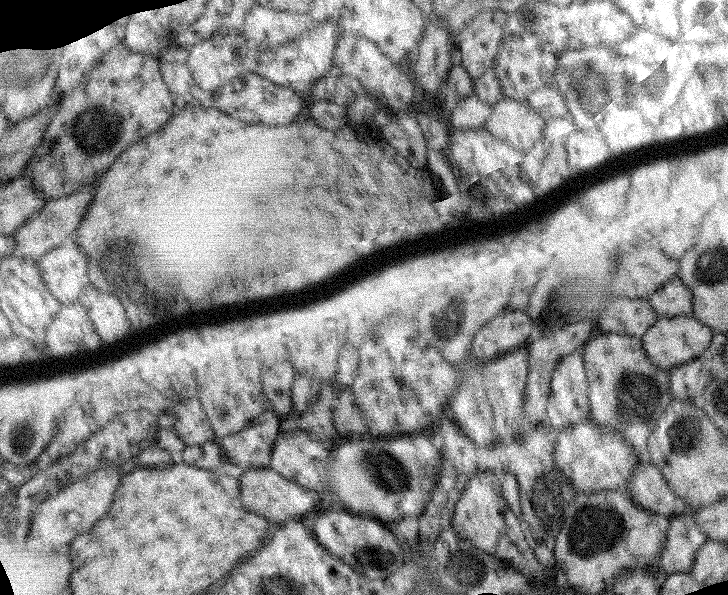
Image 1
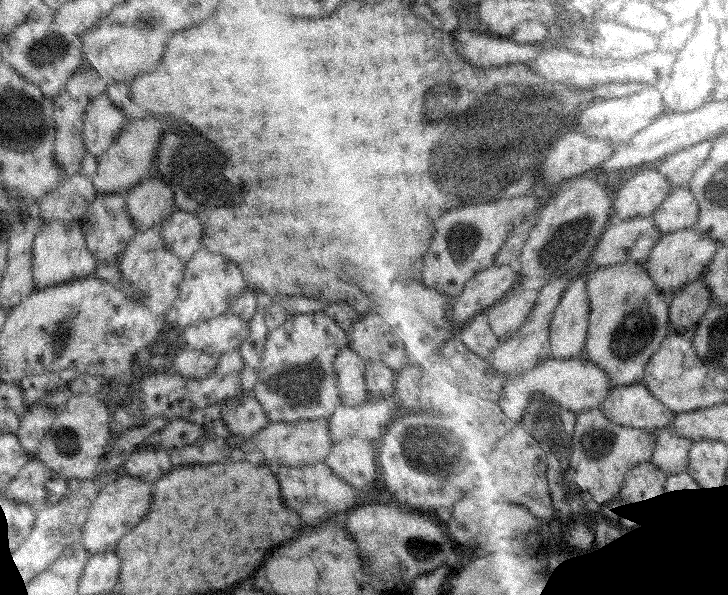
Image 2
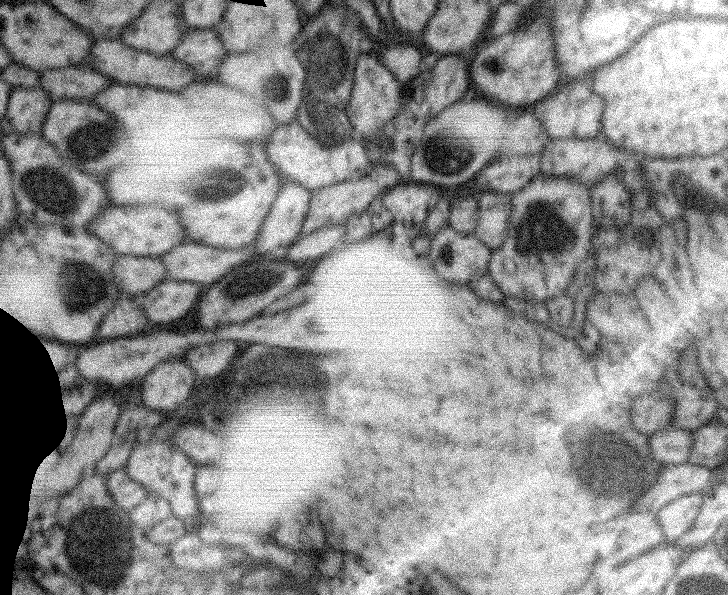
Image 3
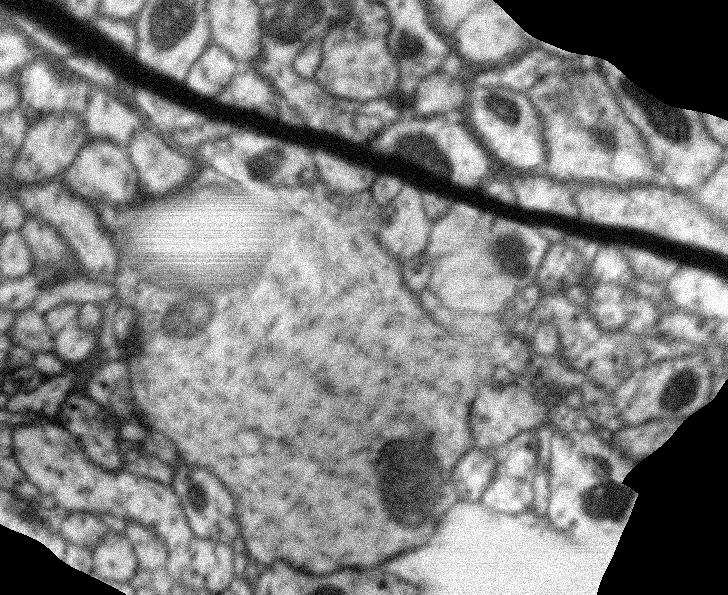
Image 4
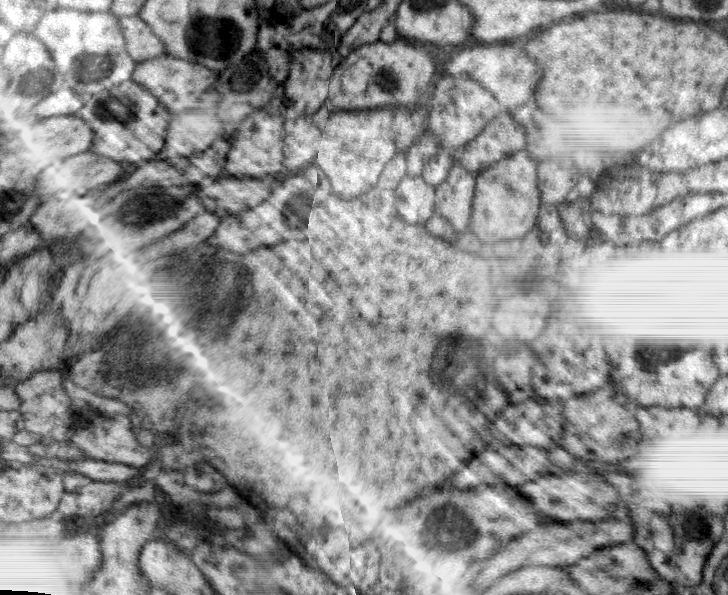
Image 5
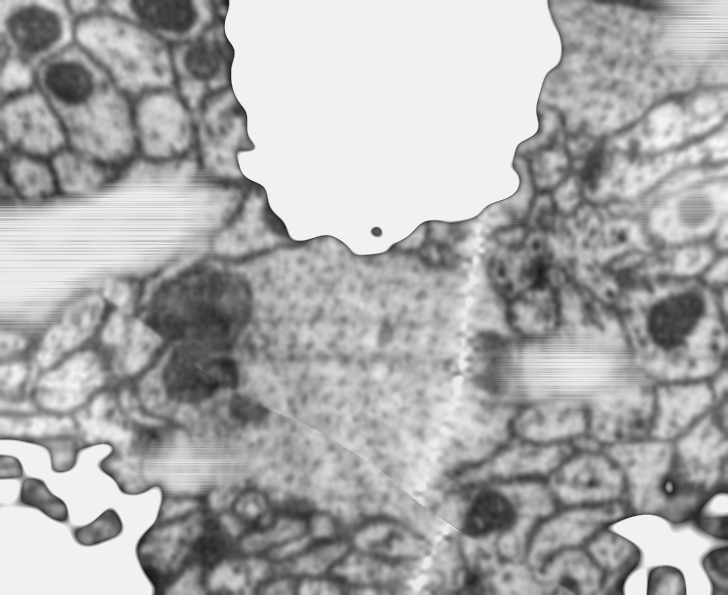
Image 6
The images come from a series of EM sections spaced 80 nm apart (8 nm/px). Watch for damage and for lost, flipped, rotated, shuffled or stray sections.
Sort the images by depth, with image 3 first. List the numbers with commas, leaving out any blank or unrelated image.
3, 2, 4, 1, 5, 6

